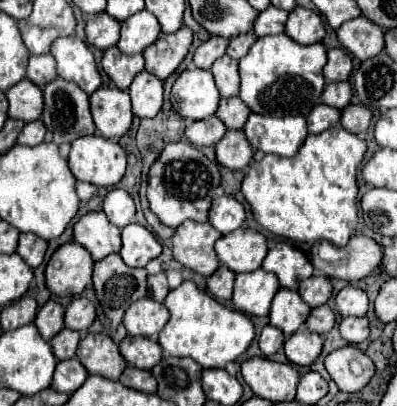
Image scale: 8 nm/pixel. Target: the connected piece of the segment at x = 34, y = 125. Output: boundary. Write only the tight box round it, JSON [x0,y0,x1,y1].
[18,119,46,145]

